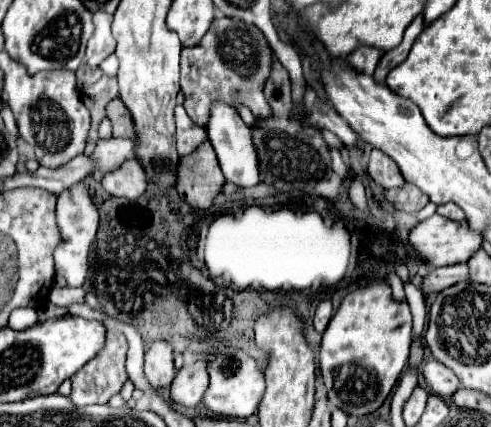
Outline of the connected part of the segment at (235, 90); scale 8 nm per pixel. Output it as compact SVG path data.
M217 17L197 47L181 51L181 91L185 93L185 111L197 125L207 125L209 103L221 99L229 105L243 103L253 115L263 117L269 113L263 97L263 81L271 71L273 53L255 25Z

